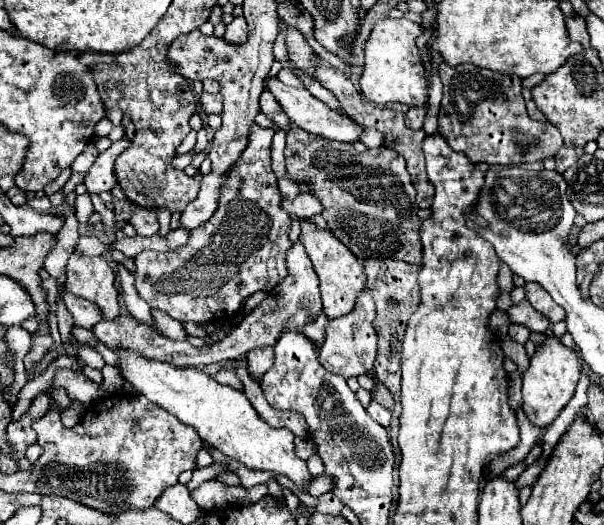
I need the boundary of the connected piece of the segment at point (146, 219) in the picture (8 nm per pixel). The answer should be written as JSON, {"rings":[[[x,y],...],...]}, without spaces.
{"rings":[[[141,209],[137,211],[129,223],[135,227],[137,235],[143,235],[143,237],[151,237],[159,231],[159,221],[155,219],[155,211],[153,209]]]}

